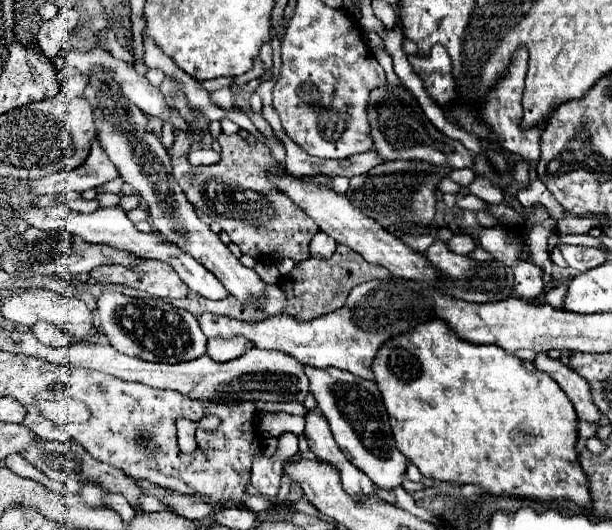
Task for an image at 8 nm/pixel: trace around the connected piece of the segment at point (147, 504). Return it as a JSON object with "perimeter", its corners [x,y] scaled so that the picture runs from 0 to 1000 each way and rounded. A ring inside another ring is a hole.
{"perimeter":[[[232,936],[225,943],[225,953],[232,962],[235,962],[240,968],[245,966],[261,966],[261,964],[271,964],[284,968],[281,962],[278,962],[275,957],[266,953],[260,942],[253,936]]]}

